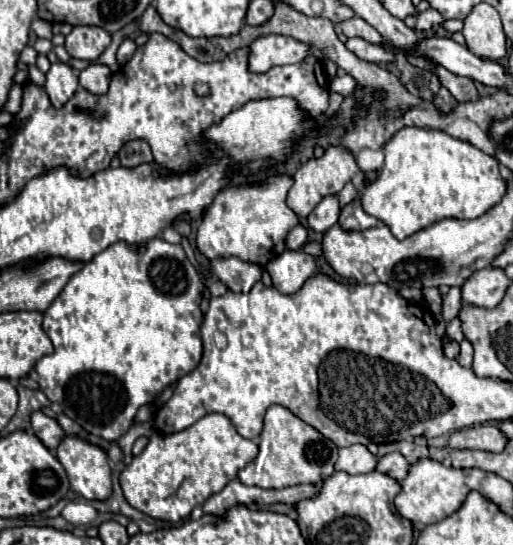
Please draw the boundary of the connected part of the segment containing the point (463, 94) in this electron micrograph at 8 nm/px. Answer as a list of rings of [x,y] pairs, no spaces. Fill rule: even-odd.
[[[438,65],[436,69],[436,75],[440,79],[442,85],[446,85],[450,89],[450,93],[454,93],[454,97],[458,97],[460,103],[466,103],[466,101],[474,101],[478,97],[478,91],[474,87],[474,81],[468,79],[468,77],[458,77],[446,69],[442,69]]]

